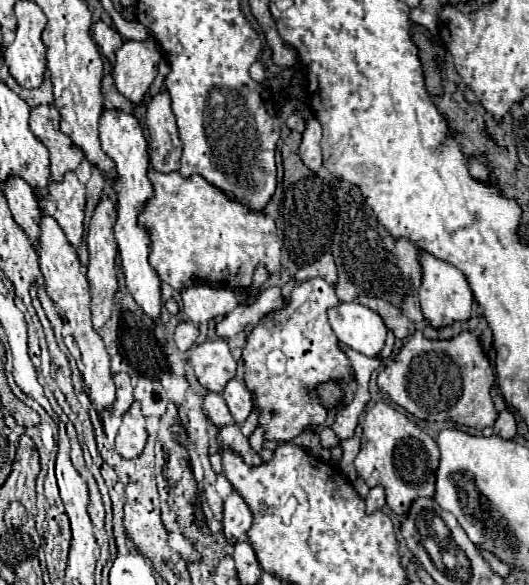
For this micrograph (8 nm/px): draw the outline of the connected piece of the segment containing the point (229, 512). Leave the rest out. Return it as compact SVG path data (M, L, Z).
M233 490L229 494L229 498L225 500L223 520L221 520L223 534L225 534L227 542L235 544L235 542L243 540L245 534L247 534L247 530L251 528L251 522L253 522L253 516L251 516L249 506L241 498L241 494L237 490Z

